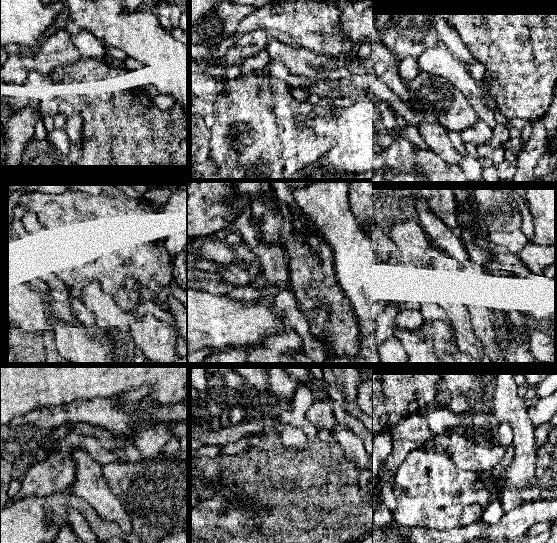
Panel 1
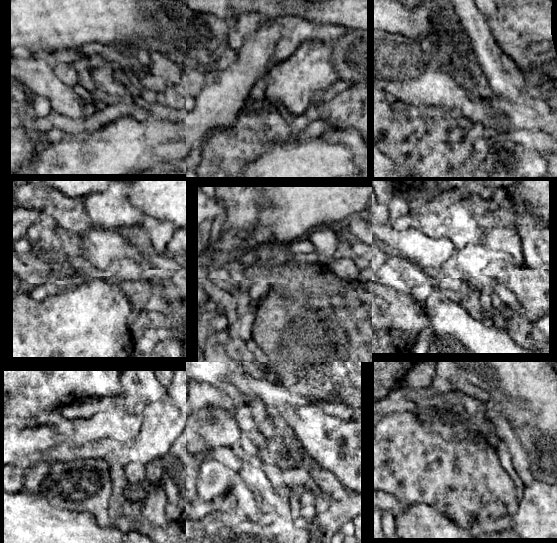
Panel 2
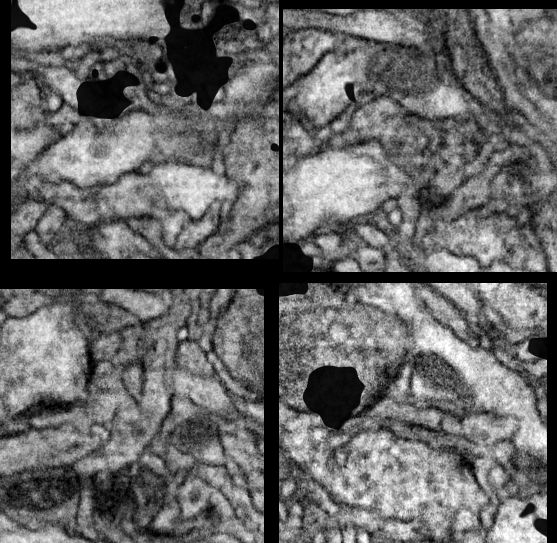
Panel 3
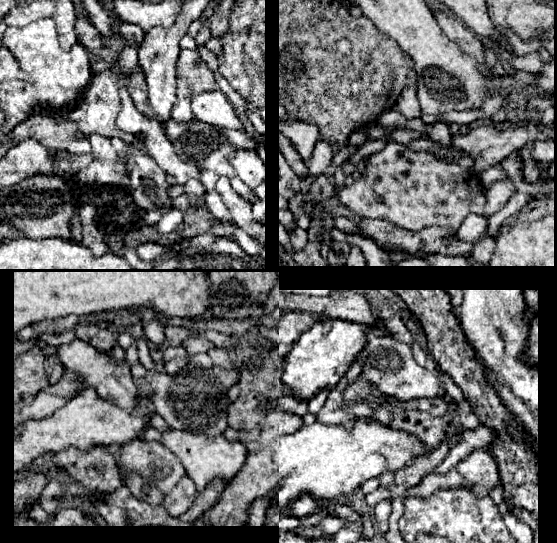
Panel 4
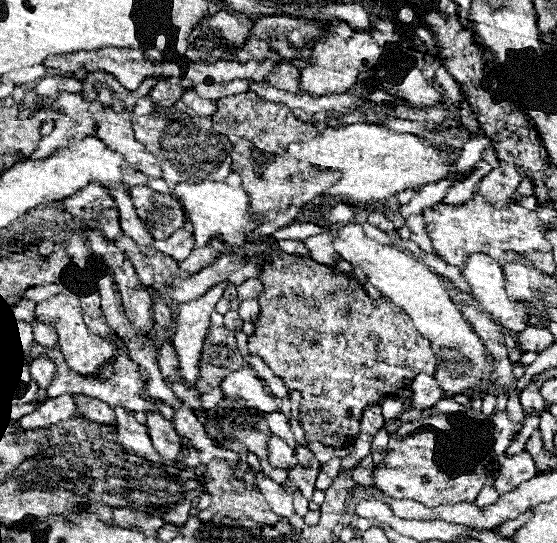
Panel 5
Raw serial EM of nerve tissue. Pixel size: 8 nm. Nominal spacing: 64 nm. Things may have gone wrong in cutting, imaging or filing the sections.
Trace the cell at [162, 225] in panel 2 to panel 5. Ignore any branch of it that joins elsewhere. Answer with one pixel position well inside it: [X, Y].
[181, 243]

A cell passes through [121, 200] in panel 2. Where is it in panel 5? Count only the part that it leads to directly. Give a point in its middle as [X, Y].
[162, 215]

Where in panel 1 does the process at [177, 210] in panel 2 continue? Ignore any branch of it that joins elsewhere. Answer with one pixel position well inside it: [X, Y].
[12, 14]

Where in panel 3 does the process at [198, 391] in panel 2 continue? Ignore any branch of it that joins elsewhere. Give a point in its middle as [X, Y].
[182, 409]

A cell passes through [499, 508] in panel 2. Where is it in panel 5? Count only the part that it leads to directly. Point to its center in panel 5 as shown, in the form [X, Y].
[487, 497]

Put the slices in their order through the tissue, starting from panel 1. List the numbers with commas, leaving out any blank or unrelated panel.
1, 5, 4, 3, 2

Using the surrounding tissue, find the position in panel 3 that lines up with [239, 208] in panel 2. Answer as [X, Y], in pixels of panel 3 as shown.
[249, 189]

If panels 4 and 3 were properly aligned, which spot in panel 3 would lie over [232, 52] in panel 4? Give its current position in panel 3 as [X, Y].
[231, 343]

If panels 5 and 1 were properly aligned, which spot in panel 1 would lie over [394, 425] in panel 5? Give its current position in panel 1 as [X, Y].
[402, 453]

